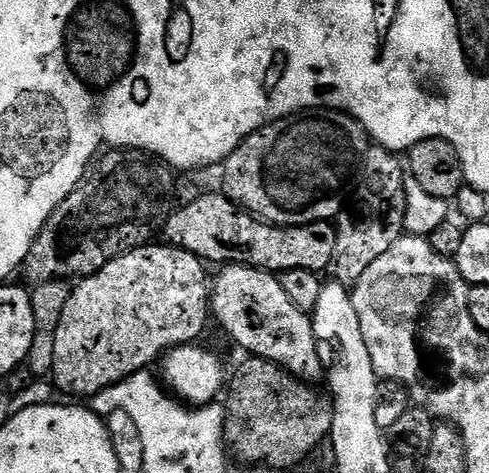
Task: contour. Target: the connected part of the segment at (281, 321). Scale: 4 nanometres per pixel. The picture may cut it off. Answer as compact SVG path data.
M227 263L219 272L222 273L212 280L210 310L213 319L218 319L219 326L246 354L259 356L261 360L271 360L300 380L318 382L314 380L321 376L323 379L322 352L314 333L313 319L292 306L277 275L250 268L247 264L231 263Z

